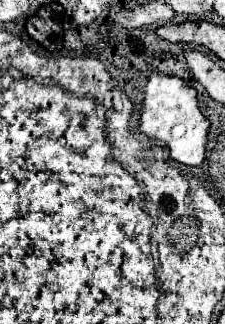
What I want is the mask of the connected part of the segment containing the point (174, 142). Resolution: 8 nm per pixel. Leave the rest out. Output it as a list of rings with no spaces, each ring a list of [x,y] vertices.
[[[153,74],[145,86],[145,98],[141,102],[139,132],[151,140],[157,140],[169,148],[173,160],[189,166],[199,166],[205,158],[209,120],[201,114],[197,106],[195,88],[187,86],[175,76]]]

